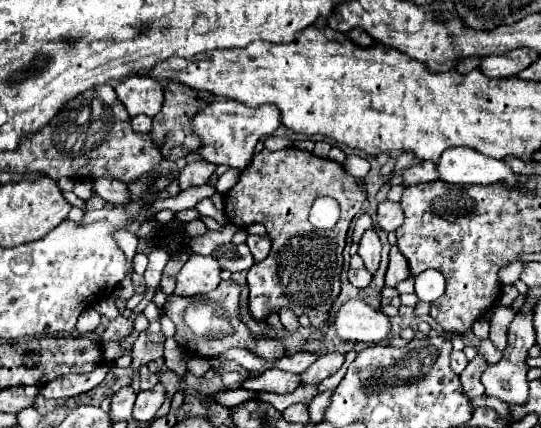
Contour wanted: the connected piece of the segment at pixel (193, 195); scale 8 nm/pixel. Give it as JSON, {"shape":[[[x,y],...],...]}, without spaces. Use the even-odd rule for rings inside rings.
{"shape":[[[206,184],[206,186],[200,186],[200,188],[190,188],[190,190],[182,190],[178,196],[174,198],[166,198],[166,200],[154,200],[152,204],[152,214],[158,212],[158,210],[172,210],[172,212],[178,212],[178,210],[184,210],[184,208],[194,208],[198,200],[206,198],[206,196],[214,196],[218,194],[216,188],[212,184]]]}

